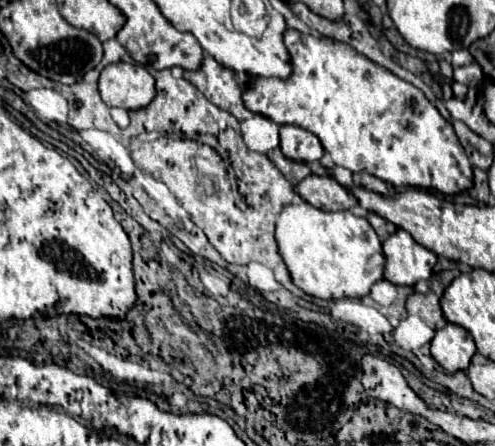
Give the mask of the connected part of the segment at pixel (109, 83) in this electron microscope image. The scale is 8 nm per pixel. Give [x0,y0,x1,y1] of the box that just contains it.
[99,62,155,110]

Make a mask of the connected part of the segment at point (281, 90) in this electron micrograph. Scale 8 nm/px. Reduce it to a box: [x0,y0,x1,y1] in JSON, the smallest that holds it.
[243,28,473,194]

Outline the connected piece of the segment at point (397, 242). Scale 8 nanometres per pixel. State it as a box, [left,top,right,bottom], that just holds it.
[383,228,437,286]

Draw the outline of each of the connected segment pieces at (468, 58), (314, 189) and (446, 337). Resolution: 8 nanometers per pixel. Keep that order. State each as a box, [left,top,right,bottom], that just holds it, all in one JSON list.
[[451,50,473,68],[297,174,359,210],[431,324,473,374]]

